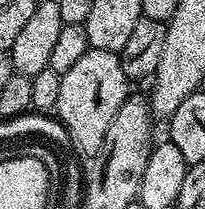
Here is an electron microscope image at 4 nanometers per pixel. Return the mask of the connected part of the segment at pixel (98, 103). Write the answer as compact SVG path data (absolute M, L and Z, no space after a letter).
M90 49L76 62L70 70L62 74L60 79L60 99L56 99L56 117L71 137L74 152L79 158L93 159L98 156L100 147L104 143L104 135L108 135L108 126L116 111L120 111L120 103L124 103L131 92L132 85L124 75L122 58L112 51Z

